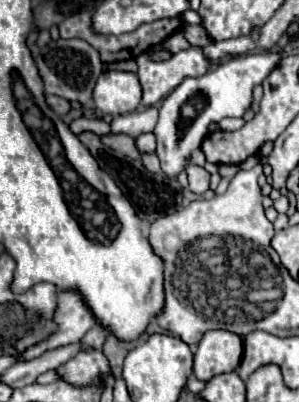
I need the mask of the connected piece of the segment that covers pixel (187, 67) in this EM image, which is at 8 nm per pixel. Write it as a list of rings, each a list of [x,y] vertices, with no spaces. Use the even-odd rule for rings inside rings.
[[[188,48],[168,60],[150,60],[148,54],[136,56],[138,80],[142,86],[142,106],[160,104],[176,86],[188,76],[202,76],[208,72],[208,60],[200,48]]]

